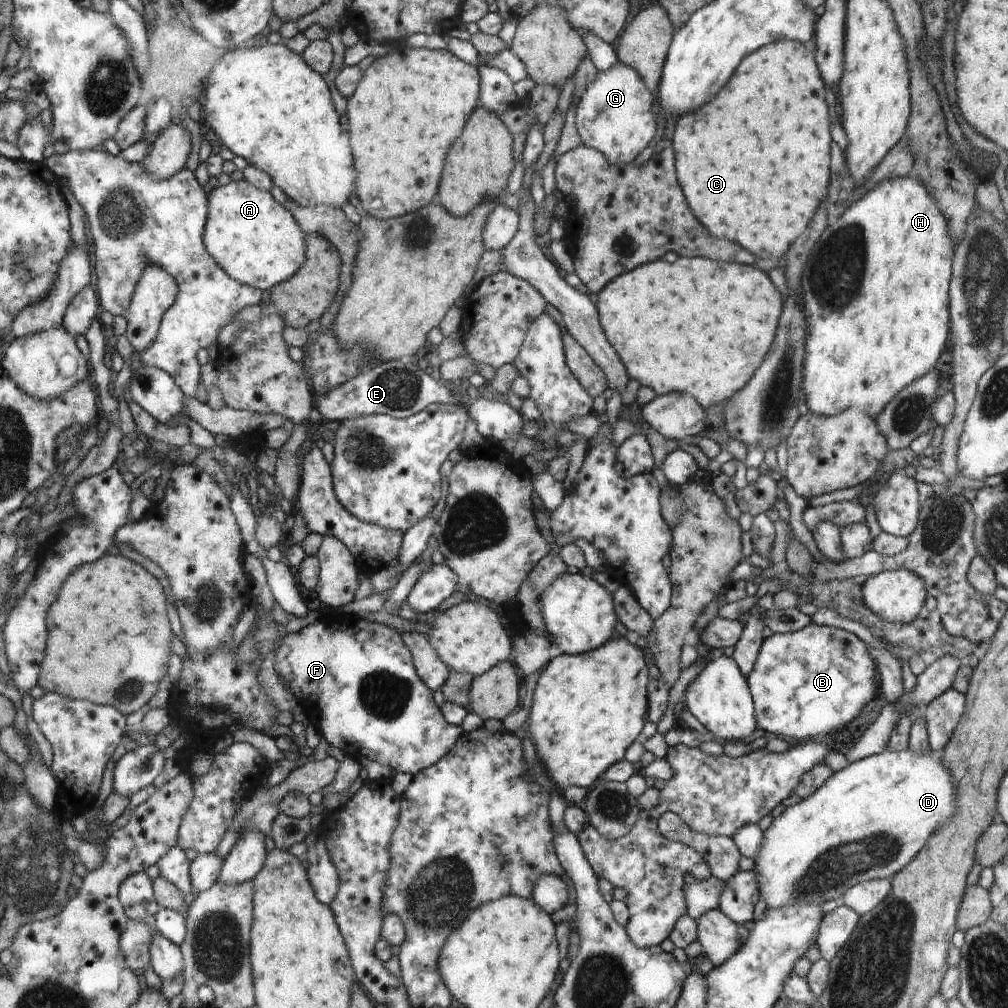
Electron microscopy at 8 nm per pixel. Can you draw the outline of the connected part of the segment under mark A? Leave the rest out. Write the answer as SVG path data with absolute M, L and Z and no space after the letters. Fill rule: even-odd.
M245 179L231 181L219 185L209 194L209 222L205 225L204 241L212 258L236 282L257 287L260 290L271 290L273 286L288 281L293 274L298 273L304 266L304 234L300 224L294 222L293 214L282 208L270 192L262 192Z

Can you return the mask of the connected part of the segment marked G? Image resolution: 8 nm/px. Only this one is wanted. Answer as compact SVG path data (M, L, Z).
M618 62L609 72L598 71L595 82L586 88L586 92L577 103L575 122L582 145L601 151L610 164L616 166L632 164L654 138L656 132L656 122L652 112L654 101L654 94L645 87L644 79L628 65Z

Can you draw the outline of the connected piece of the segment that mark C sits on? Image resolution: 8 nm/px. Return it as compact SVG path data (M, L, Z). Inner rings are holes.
M780 39L750 53L738 65L730 81L710 101L706 110L693 110L684 117L678 118L675 124L672 147L676 151L677 177L682 178L682 186L686 186L686 198L690 198L690 210L694 216L706 227L706 230L715 237L738 243L751 251L756 258L783 258L790 245L806 230L810 219L814 216L820 202L826 196L828 188L828 172L830 172L830 120L828 120L828 106L826 106L826 88L821 72L818 72L814 54L806 50L800 41Z

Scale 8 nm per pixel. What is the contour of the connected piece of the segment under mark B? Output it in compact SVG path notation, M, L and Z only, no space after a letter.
M810 623L793 633L774 633L763 641L755 669L747 676L757 705L758 726L772 734L798 738L798 742L830 739L831 735L850 733L852 724L864 708L877 699L881 701L880 670L870 654L871 646L859 636L833 626Z

